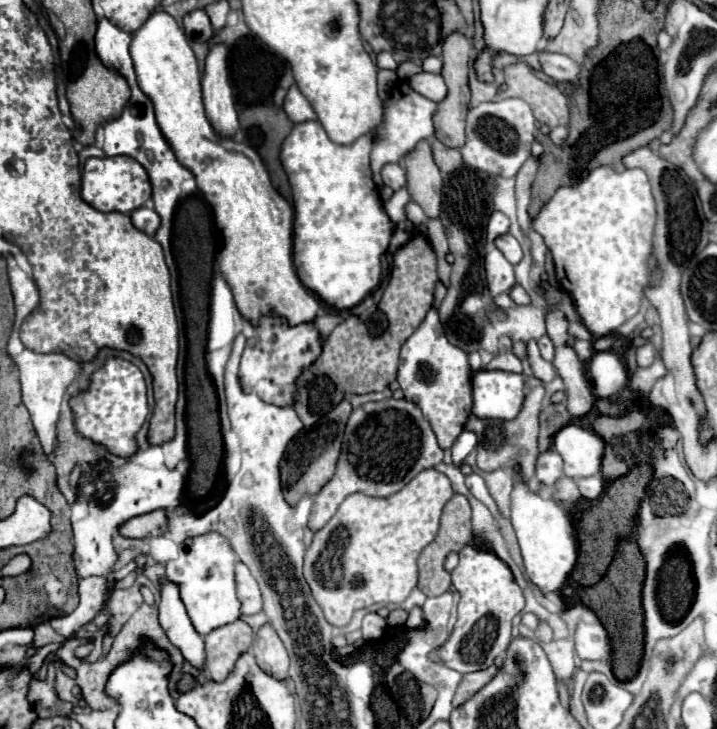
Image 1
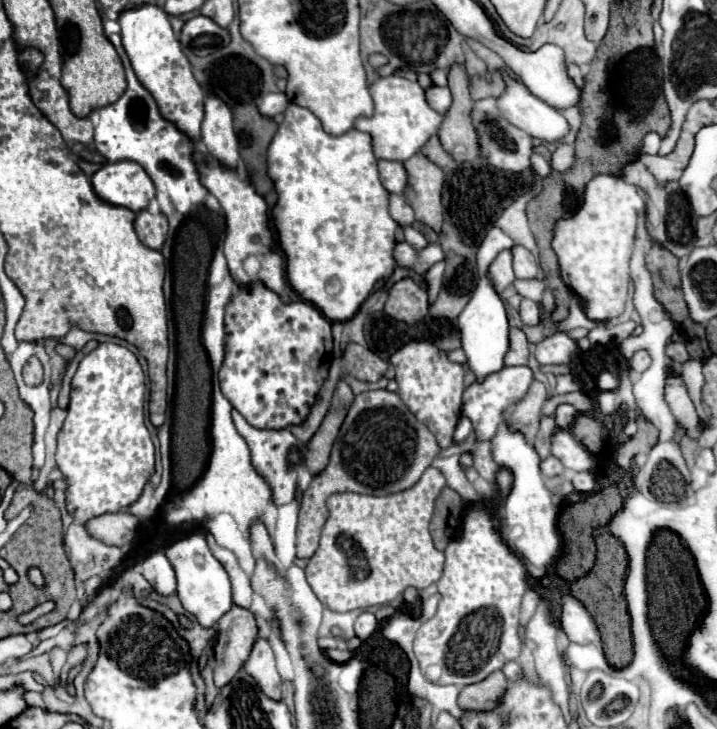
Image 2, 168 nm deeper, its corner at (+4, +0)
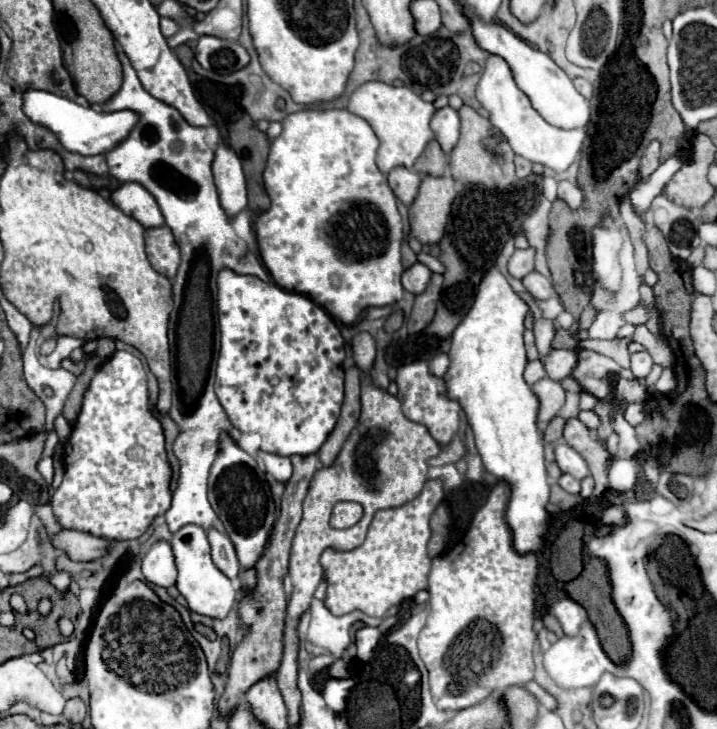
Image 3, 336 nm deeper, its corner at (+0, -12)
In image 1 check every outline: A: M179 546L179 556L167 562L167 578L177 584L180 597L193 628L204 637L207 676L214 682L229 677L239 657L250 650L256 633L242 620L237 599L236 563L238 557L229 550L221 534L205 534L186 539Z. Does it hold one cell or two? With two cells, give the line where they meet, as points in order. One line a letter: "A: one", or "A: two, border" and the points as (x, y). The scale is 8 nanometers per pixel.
A: two, border (240, 618), (215, 627), (203, 636)

